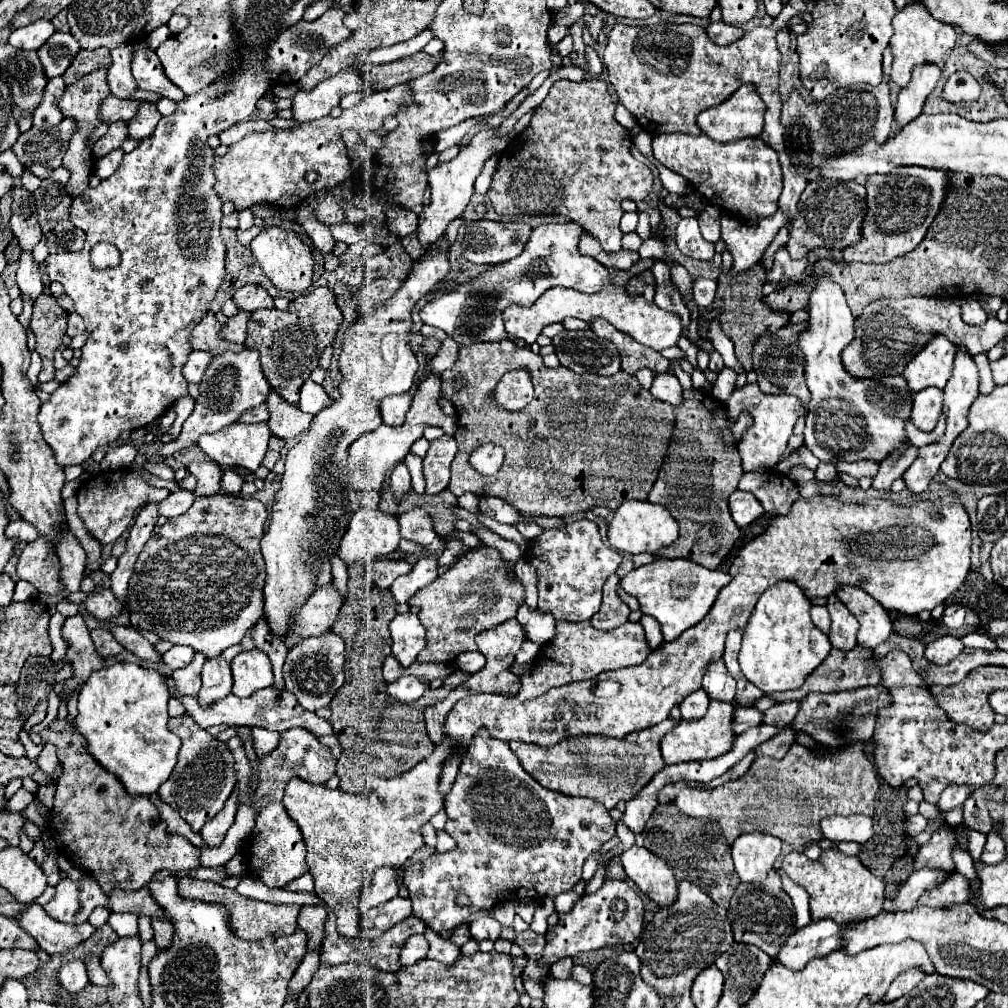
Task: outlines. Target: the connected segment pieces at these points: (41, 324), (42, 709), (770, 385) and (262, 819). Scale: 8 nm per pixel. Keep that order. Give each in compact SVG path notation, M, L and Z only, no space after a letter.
M40 294L40 298L36 298L30 328L36 334L36 352L42 358L42 372L38 374L40 382L54 380L54 352L66 334L66 320L68 314L50 294Z
M40 702L40 704L36 706L34 710L34 714L32 714L30 718L28 718L24 727L26 732L28 732L28 734L30 734L32 728L36 724L40 723L44 719L44 717L47 715L47 707L48 707L47 702Z
M794 324L794 326L784 326L780 330L776 330L774 334L766 334L764 338L760 338L756 342L752 360L754 360L754 372L758 374L758 386L766 394L794 394L796 398L800 398L800 402L804 402L804 406L808 406L810 394L808 394L804 368L802 368L802 352L798 350L798 346L794 342L796 334L802 328L804 328L802 324Z
M290 728L280 732L278 746L268 752L264 758L258 760L258 786L250 794L252 788L252 762L244 752L244 744L238 736L228 740L228 748L234 756L234 770L236 770L236 790L240 790L238 806L248 804L256 810L256 826L248 838L248 864L250 870L268 886L268 888L282 888L286 882L302 876L308 872L306 864L306 846L300 836L296 822L284 810L282 798L290 778L302 778L312 784L326 784L336 770L336 760L328 746L320 744L314 734L304 728Z

